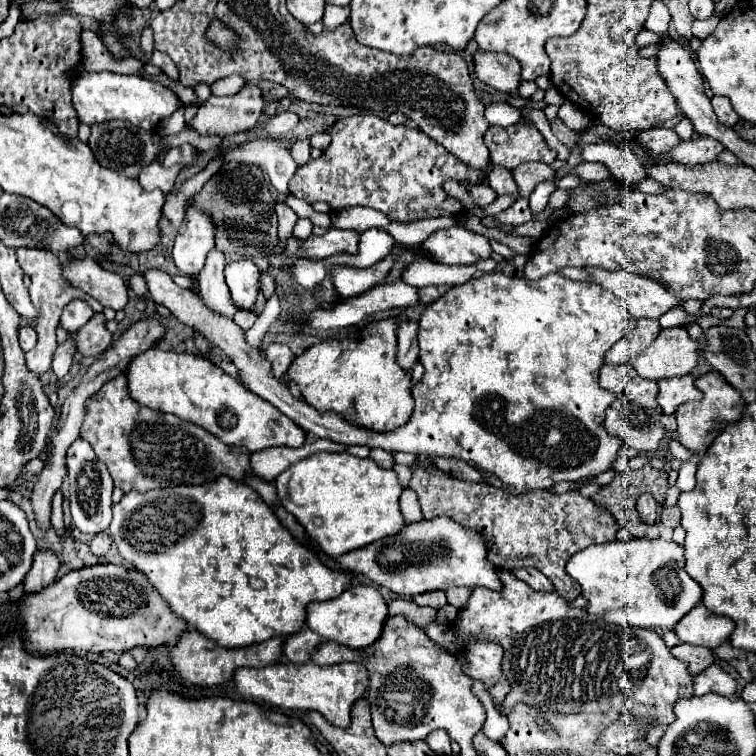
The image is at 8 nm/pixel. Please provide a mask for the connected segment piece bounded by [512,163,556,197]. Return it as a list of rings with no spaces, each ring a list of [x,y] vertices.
[[[522,163],[512,173],[514,173],[516,185],[518,185],[518,189],[522,189],[524,197],[528,197],[538,183],[554,179],[554,175],[556,175],[556,171],[546,163]]]

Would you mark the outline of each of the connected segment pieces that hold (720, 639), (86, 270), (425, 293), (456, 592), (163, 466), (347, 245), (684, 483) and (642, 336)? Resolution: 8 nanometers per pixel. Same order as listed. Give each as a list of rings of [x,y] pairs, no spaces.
[[[702,603],[688,611],[680,623],[674,627],[678,639],[690,645],[704,645],[704,647],[718,647],[728,641],[728,635],[734,631],[734,623],[726,617],[718,617],[710,613]]]
[[[84,257],[84,259],[70,259],[68,263],[62,263],[62,273],[74,287],[86,291],[96,301],[100,301],[104,307],[112,307],[114,311],[118,311],[118,309],[124,309],[126,303],[128,303],[128,287],[124,283],[124,279],[118,273],[102,269],[94,259],[88,259],[88,257]]]
[[[449,285],[427,286],[419,288],[419,297],[422,304],[430,304],[439,299],[450,289]]]
[[[455,587],[446,590],[447,603],[457,609],[463,608],[470,597],[471,589],[468,587]]]
[[[126,375],[104,383],[94,399],[90,399],[80,437],[92,445],[96,457],[108,467],[114,487],[120,487],[124,493],[132,489],[146,493],[160,487],[202,485],[222,475],[238,483],[244,483],[244,477],[254,477],[250,467],[252,453],[248,449],[228,447],[194,423],[136,403],[128,393]]]
[[[330,229],[324,233],[324,237],[312,235],[308,241],[298,241],[294,237],[288,239],[284,255],[292,259],[300,259],[300,255],[310,255],[310,257],[332,257],[336,253],[358,253],[358,243],[360,243],[360,233],[352,229]]]
[[[686,461],[682,463],[680,471],[678,471],[678,481],[676,481],[676,487],[680,491],[692,491],[694,485],[696,485],[696,463],[694,461]]]
[[[638,319],[638,321],[634,323],[634,327],[630,329],[630,333],[628,333],[630,353],[638,353],[638,351],[642,351],[644,347],[648,347],[648,345],[658,337],[660,331],[662,331],[662,327],[660,327],[658,321]]]

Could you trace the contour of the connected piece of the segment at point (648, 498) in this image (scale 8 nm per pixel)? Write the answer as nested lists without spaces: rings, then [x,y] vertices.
[[[644,493],[638,497],[638,503],[636,503],[636,509],[640,513],[640,519],[646,523],[646,525],[654,525],[658,521],[658,503],[654,501],[652,495]]]

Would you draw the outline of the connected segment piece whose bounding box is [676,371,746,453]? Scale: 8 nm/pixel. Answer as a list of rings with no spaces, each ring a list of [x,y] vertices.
[[[714,371],[698,377],[696,387],[704,393],[704,399],[698,403],[680,405],[676,411],[676,419],[678,419],[680,443],[694,453],[704,453],[710,447],[710,443],[716,439],[716,435],[722,427],[726,427],[742,417],[746,403],[742,399],[740,391],[736,391],[730,383],[726,383],[726,379],[720,373],[714,373]]]

